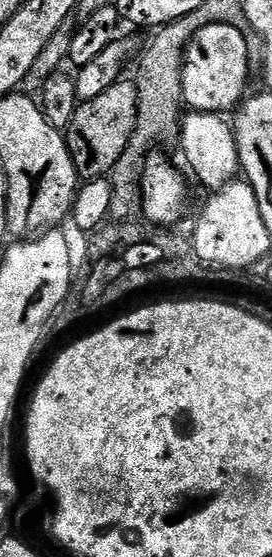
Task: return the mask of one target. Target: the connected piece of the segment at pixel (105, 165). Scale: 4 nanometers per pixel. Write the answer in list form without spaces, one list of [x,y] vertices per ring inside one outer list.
[[[125,81],[113,82],[111,88],[103,92],[103,96],[95,96],[95,100],[80,103],[69,129],[64,131],[65,143],[71,152],[78,179],[88,180],[112,175],[112,170],[125,158],[127,144],[131,144],[131,136],[135,132],[139,108],[136,81]]]

